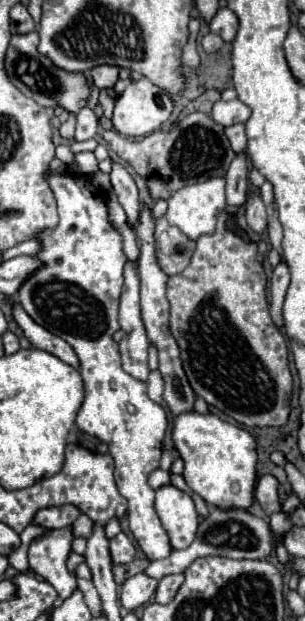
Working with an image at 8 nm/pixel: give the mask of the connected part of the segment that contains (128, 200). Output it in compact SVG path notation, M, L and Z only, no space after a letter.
M113 162L113 168L111 168L111 174L109 176L111 176L113 192L117 194L119 204L125 208L129 224L133 224L137 220L139 208L141 208L139 194L137 194L137 186L135 186L131 174L119 162Z

